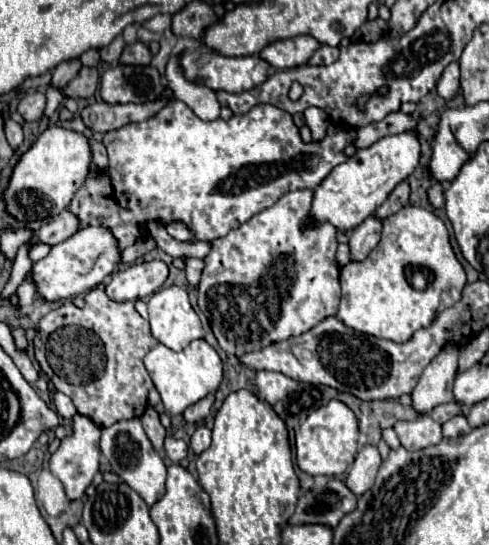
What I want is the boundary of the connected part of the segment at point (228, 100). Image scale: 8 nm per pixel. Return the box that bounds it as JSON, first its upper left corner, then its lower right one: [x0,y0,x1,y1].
[217,87,261,113]

